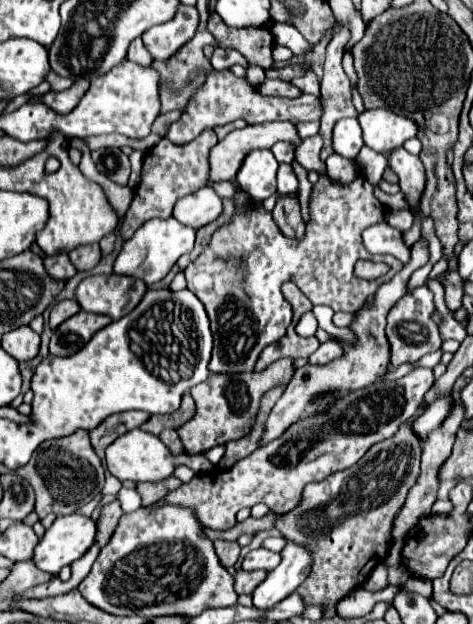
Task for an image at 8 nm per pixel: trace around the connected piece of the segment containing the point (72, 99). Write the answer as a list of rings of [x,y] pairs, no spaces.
[[[76,80],[74,86],[68,88],[68,90],[62,90],[62,92],[46,92],[42,102],[46,106],[54,108],[56,112],[70,112],[78,104],[78,100],[86,94],[88,86],[90,86],[88,80]]]

